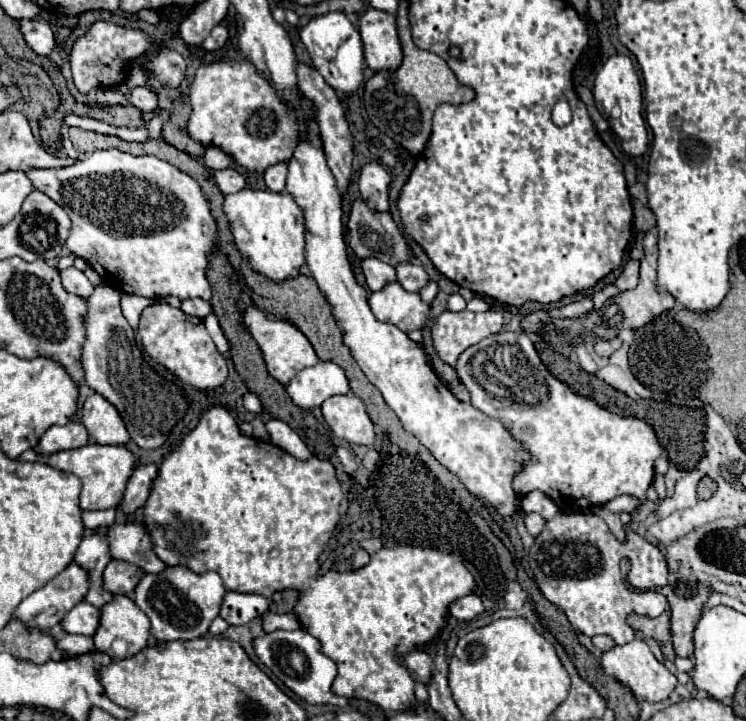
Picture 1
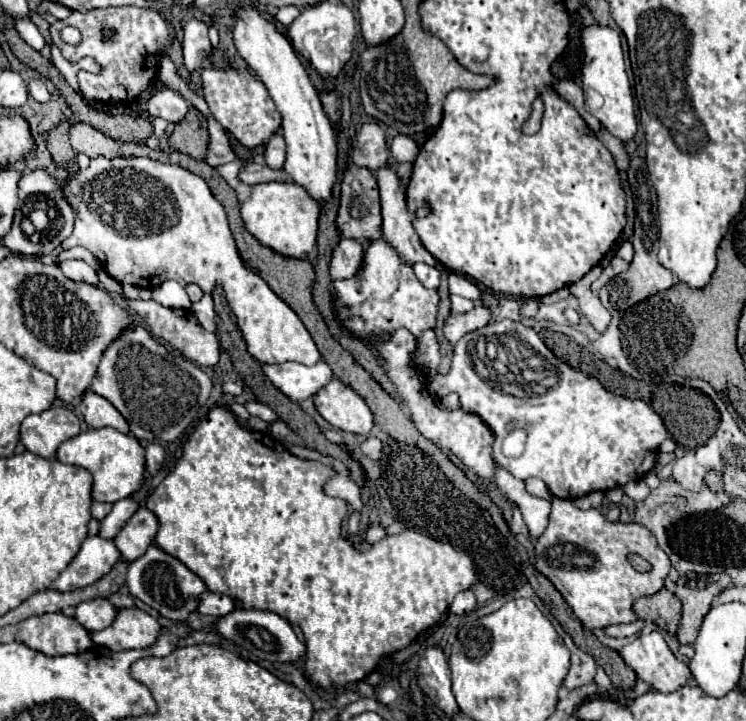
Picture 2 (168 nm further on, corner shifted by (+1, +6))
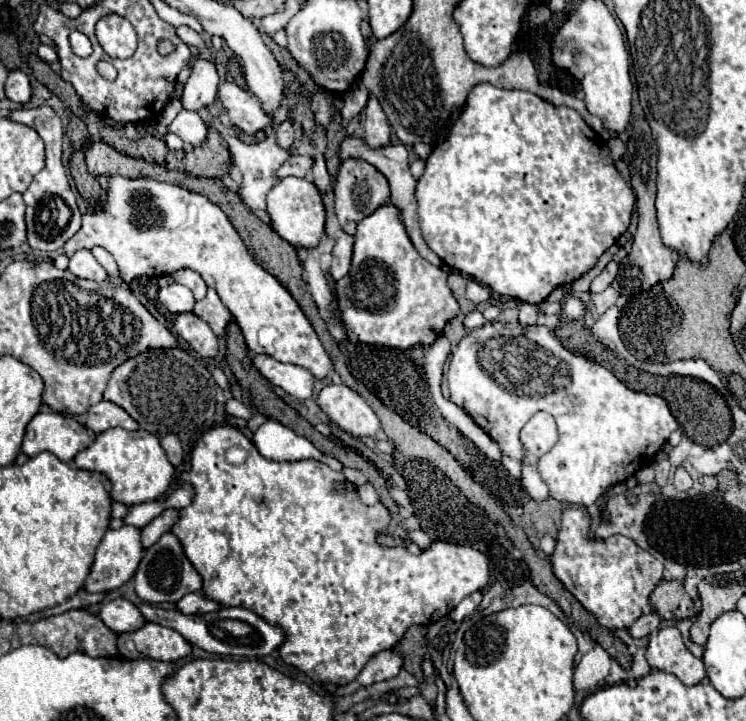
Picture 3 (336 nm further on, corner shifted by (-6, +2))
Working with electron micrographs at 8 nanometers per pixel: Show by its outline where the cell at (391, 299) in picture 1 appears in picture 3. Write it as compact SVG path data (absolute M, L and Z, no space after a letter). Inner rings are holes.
M391 204L379 208L377 212L361 220L361 224L357 226L351 270L347 276L343 276L337 282L337 290L335 290L347 338L351 342L379 344L399 350L433 344L443 332L445 324L459 314L459 304L447 286L447 276L449 276L449 268L445 266L437 268L417 254L401 224L397 208Z

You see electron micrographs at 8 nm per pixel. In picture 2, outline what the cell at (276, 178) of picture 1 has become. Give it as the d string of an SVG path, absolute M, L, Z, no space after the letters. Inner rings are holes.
M276 132L276 134L268 140L264 158L266 158L266 164L268 164L270 168L282 168L282 164L284 164L284 160L286 160L286 144L284 144L280 132Z

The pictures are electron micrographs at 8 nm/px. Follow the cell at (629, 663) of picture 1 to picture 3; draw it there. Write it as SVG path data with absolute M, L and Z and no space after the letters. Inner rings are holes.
M667 626L651 636L645 658L653 670L669 672L677 676L685 686L699 684L705 678L703 662L685 648L681 634L675 626Z

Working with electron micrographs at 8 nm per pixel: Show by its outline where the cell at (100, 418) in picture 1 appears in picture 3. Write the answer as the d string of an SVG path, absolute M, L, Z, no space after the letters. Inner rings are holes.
M101 400L99 404L91 406L89 412L87 412L87 422L85 426L89 430L93 430L95 434L99 432L105 432L109 428L125 428L125 430L137 430L137 422L117 404L113 402L107 402L107 400Z

